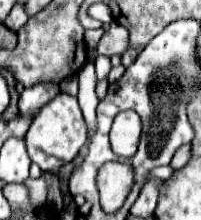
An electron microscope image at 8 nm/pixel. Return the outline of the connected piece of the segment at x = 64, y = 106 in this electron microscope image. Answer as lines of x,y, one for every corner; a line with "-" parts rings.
58,93
52,101
48,101
36,115
26,133
26,147
30,159
44,173
58,173
64,163
70,163
86,143
86,123
82,111
78,107
78,99
68,93

